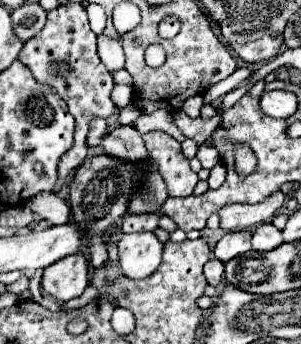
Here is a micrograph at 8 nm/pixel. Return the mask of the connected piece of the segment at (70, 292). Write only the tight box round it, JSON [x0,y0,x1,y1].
[42,254,88,302]

